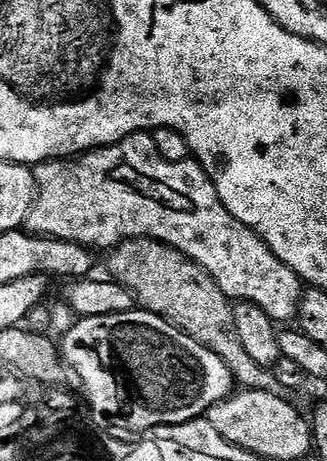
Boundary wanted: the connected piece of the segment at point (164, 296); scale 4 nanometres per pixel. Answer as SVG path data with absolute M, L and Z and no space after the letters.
M136 237L125 241L112 250L108 257L108 276L118 281L127 291L131 291L134 302L140 308L167 319L172 325L191 335L191 339L215 351L215 355L219 355L219 359L227 363L234 382L241 389L278 392L279 386L272 372L259 367L259 363L255 363L251 355L247 355L247 350L235 331L233 305L206 269L199 267L175 247L164 245L162 241L150 237Z

